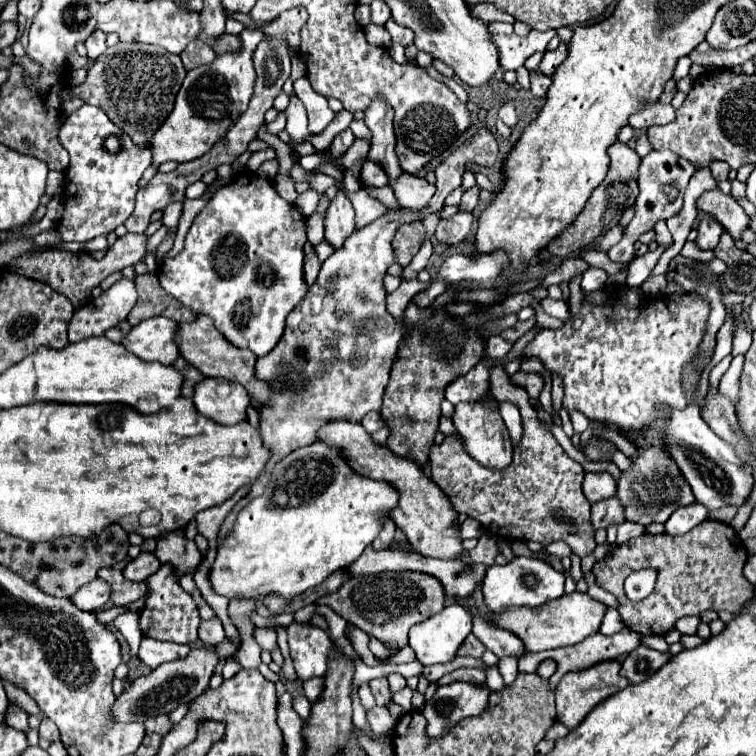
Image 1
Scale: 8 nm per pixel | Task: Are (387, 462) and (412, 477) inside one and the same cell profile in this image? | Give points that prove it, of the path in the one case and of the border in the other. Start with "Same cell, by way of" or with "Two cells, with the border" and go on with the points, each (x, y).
Same cell, by way of (400, 471)

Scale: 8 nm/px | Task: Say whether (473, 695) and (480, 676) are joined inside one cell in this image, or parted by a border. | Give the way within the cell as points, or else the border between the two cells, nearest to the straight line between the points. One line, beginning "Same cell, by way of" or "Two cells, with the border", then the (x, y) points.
Two cells, with the border (439, 686), (449, 686), (452, 683), (455, 683), (456, 681), (475, 683), (479, 686), (485, 685)

